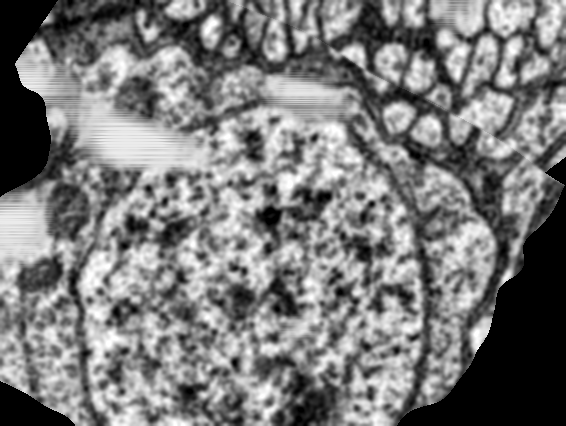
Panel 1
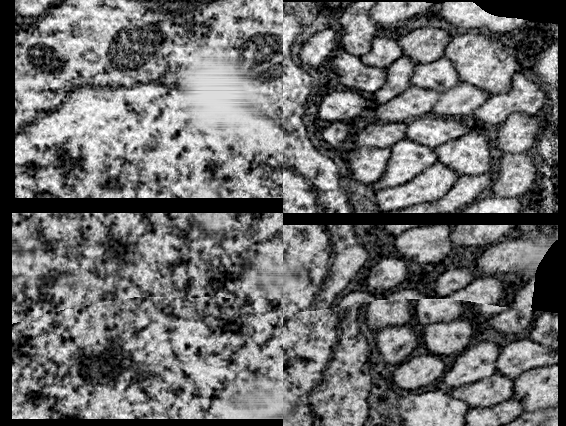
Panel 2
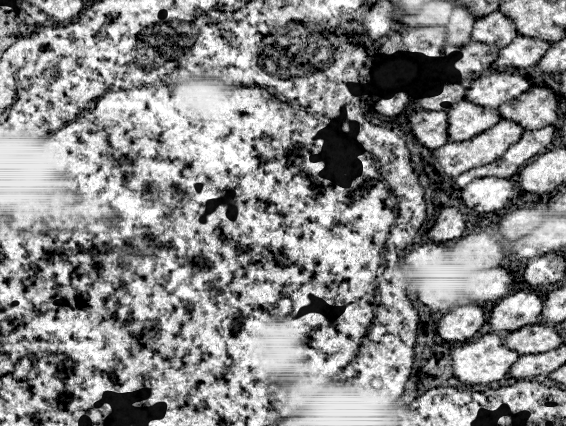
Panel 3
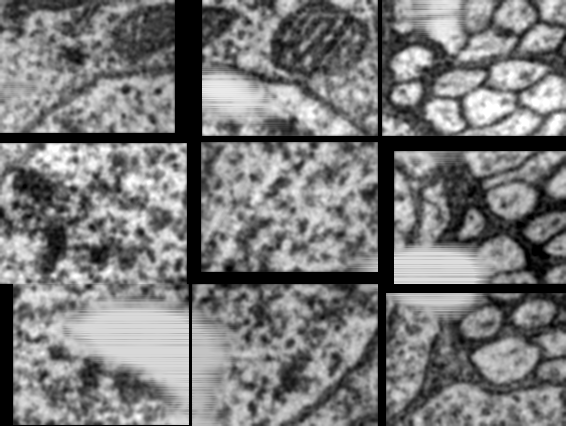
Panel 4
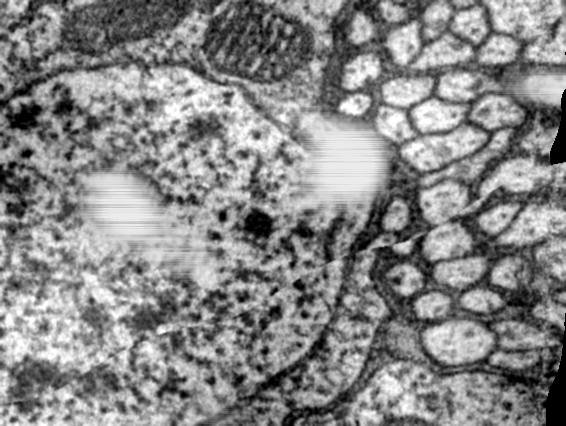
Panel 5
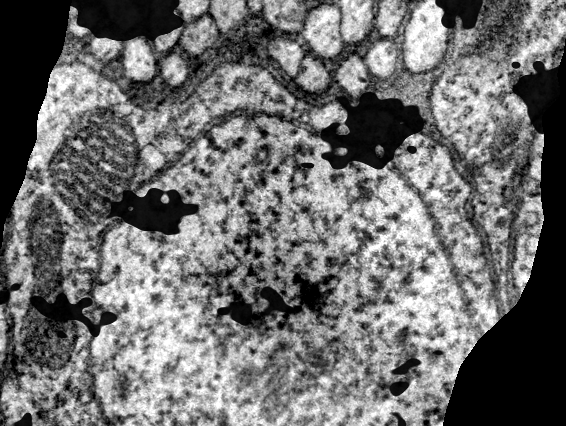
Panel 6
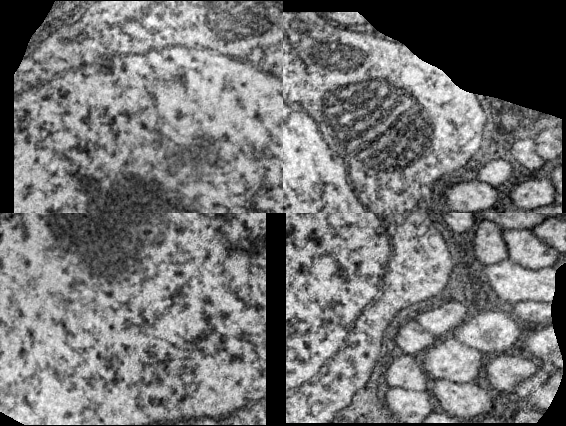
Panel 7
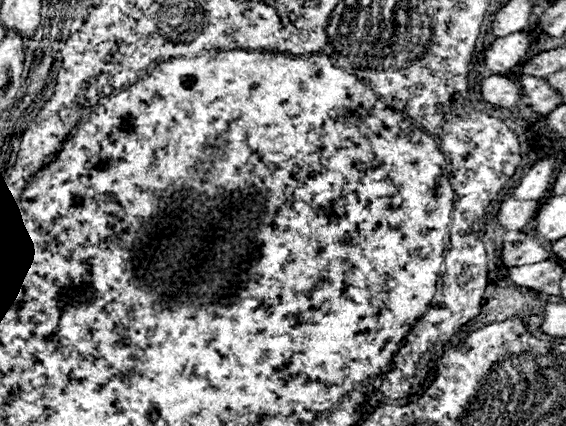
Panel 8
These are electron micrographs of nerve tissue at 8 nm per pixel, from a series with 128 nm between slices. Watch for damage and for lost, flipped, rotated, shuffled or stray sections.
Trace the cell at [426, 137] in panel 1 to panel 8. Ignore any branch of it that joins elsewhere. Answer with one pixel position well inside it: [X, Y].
[518, 248]

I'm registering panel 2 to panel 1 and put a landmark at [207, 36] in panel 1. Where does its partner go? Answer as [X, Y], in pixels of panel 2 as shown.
[323, 107]

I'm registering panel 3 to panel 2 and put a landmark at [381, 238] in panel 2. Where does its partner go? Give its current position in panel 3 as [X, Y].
[434, 195]

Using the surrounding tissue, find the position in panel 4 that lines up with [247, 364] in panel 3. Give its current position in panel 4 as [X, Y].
[250, 363]

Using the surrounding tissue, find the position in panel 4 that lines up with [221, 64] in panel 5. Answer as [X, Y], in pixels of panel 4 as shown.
[292, 61]

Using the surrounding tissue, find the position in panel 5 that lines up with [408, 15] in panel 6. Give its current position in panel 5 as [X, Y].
[487, 314]

